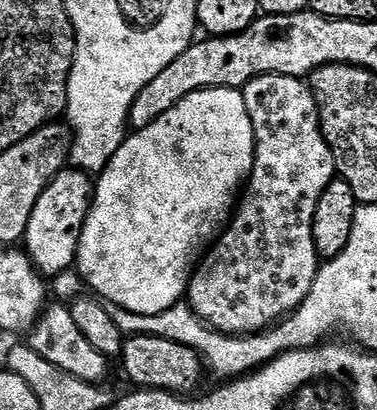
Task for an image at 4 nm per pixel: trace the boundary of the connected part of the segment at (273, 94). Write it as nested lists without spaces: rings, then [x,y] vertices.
[[[268,73],[243,86],[247,115],[251,115],[253,138],[257,146],[253,170],[239,197],[239,204],[227,228],[201,258],[189,281],[187,303],[211,329],[230,335],[248,335],[276,325],[282,317],[294,313],[307,299],[319,268],[313,238],[315,207],[337,173],[333,148],[325,142],[313,90],[299,77]]]

